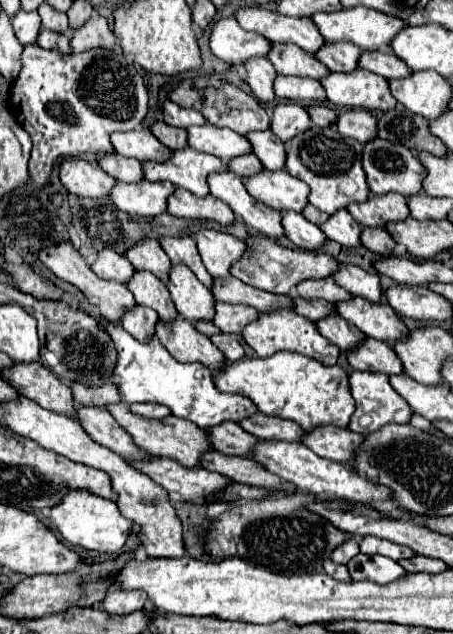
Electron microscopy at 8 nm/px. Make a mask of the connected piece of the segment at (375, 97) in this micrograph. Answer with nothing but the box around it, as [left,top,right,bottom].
[321,69,397,111]

